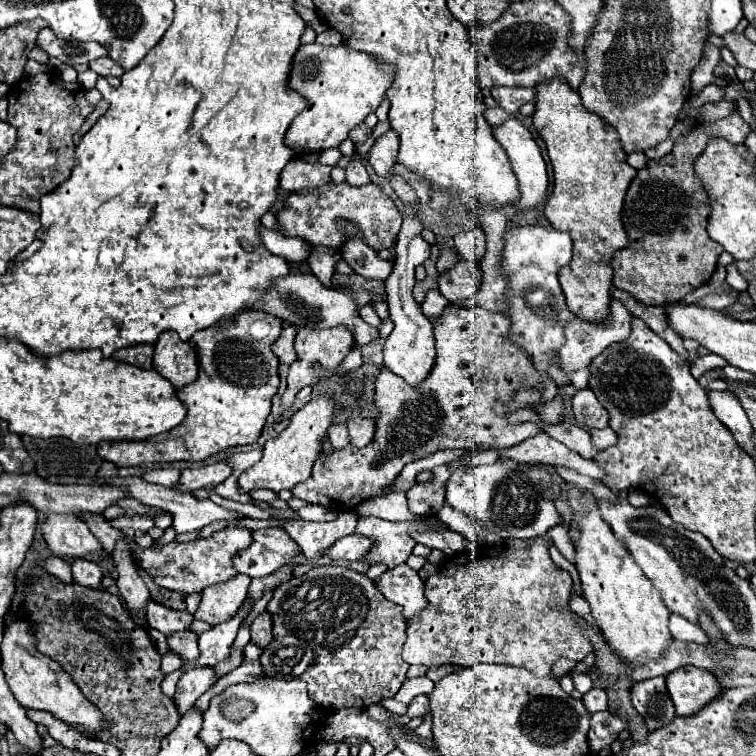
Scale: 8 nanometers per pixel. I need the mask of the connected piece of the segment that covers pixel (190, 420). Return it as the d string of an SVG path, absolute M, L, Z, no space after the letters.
M242 310L228 320L196 332L190 344L200 350L200 376L178 390L188 408L184 424L144 442L100 442L98 454L116 466L144 466L156 462L202 462L232 446L254 444L270 414L270 400L278 392L278 358L270 346L280 336L282 322L260 310Z

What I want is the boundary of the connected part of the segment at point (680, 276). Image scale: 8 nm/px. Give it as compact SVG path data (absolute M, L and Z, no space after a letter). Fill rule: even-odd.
M738 112L710 126L696 124L686 138L674 142L670 154L658 162L648 162L646 168L638 170L626 194L628 218L626 198L622 208L622 224L630 242L624 250L618 250L612 256L612 282L616 288L630 292L646 306L660 306L664 302L682 300L688 292L710 280L710 274L716 270L718 256L724 250L706 234L710 206L702 182L694 176L692 164L712 136L722 136L732 144L742 144L748 132L750 126Z

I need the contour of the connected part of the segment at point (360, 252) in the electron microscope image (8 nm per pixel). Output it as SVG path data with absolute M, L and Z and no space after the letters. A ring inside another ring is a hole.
M344 226L344 232L348 234L348 242L346 242L346 246L340 248L342 258L360 276L364 276L368 280L380 280L380 282L384 282L392 274L392 264L386 262L386 260L382 260L382 258L378 258L378 254L370 246L364 246L358 240L356 226Z

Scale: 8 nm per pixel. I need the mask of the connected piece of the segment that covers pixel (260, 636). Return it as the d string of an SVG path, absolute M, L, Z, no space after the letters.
M262 612L252 622L252 642L260 648L266 648L274 640L272 634L272 616L268 612Z

